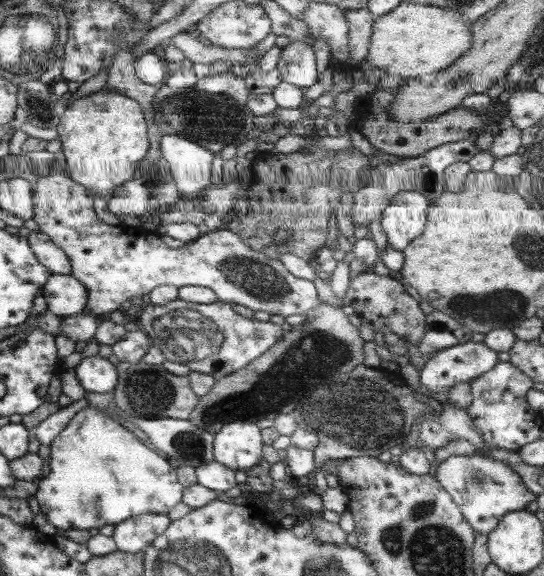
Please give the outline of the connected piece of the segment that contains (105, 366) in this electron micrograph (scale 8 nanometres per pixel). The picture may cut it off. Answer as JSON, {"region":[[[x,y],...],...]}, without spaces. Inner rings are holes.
{"region":[[[102,354],[84,358],[76,357],[73,370],[85,392],[112,391],[118,381],[115,367]]]}

